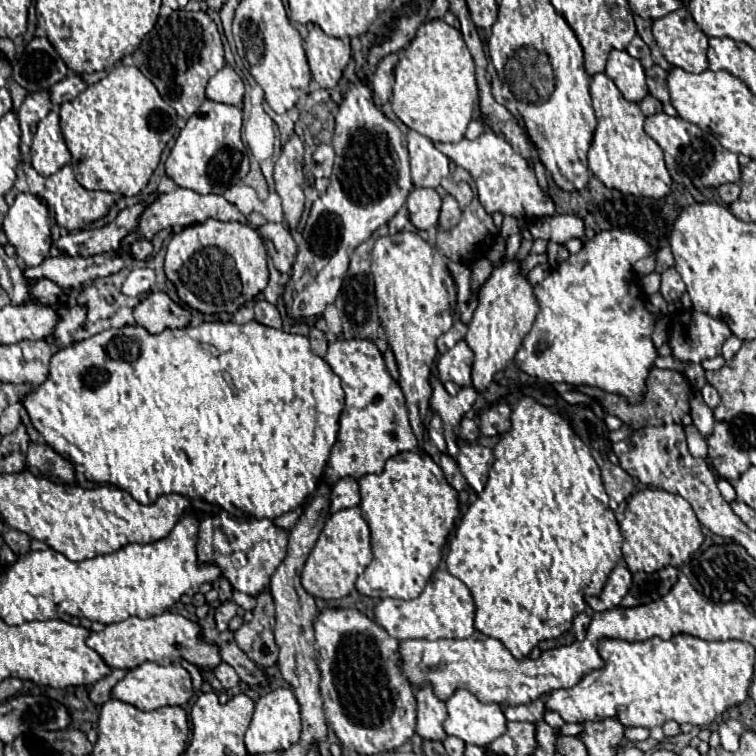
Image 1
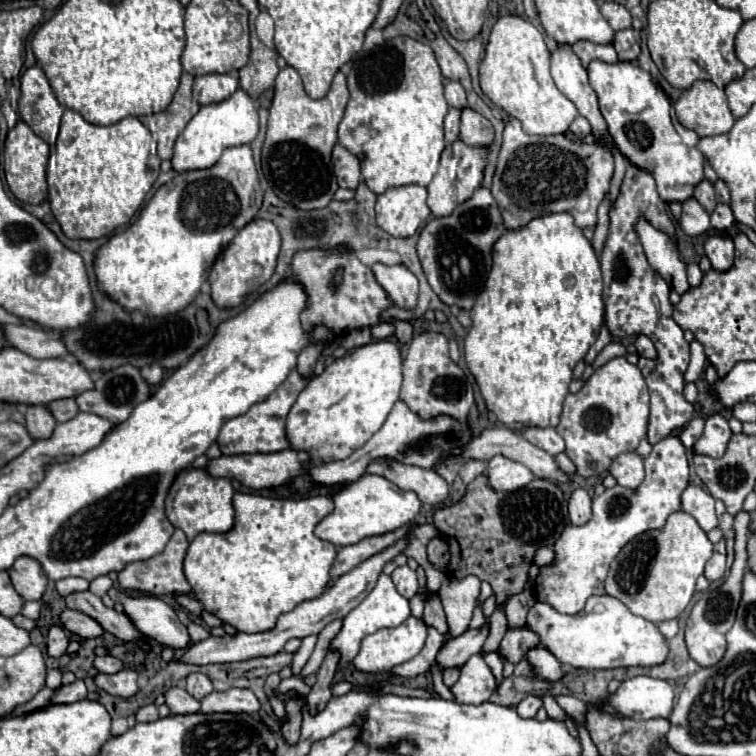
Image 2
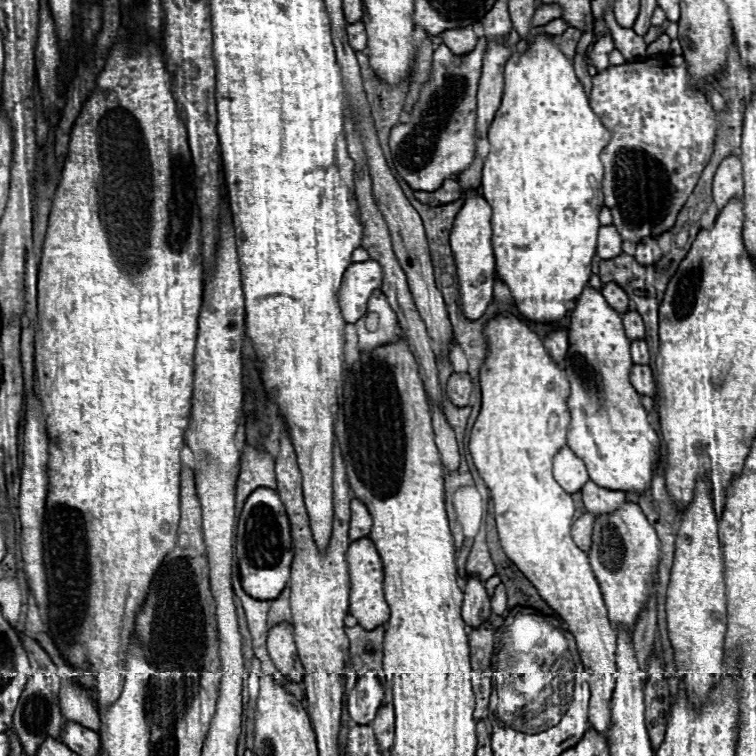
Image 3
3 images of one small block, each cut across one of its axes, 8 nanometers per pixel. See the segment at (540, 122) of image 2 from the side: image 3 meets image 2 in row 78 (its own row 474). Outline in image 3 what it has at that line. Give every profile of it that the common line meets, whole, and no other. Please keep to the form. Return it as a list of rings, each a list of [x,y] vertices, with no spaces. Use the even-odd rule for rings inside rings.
[[[512,314],[494,316],[486,328],[484,336],[488,340],[488,356],[480,368],[480,384],[482,384],[482,410],[470,434],[470,454],[472,460],[490,488],[494,510],[496,510],[496,524],[500,534],[500,544],[506,556],[522,570],[522,574],[534,584],[542,600],[562,618],[566,630],[574,636],[576,648],[582,658],[584,676],[590,686],[590,726],[606,736],[610,730],[610,700],[616,686],[616,630],[608,622],[604,598],[600,584],[592,572],[588,554],[582,552],[572,536],[570,528],[574,524],[574,500],[566,494],[552,476],[552,462],[554,456],[568,446],[566,434],[570,426],[570,410],[568,410],[568,396],[570,384],[566,380],[566,372],[552,362],[546,354],[542,340],[528,328],[526,322],[518,320]]]

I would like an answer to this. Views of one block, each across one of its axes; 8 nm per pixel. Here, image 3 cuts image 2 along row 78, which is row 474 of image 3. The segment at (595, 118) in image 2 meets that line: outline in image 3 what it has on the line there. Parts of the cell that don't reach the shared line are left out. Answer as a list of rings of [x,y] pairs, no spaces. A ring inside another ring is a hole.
[[[562,448],[554,456],[554,478],[568,494],[580,492],[582,486],[590,480],[584,460],[578,458],[570,448]]]

